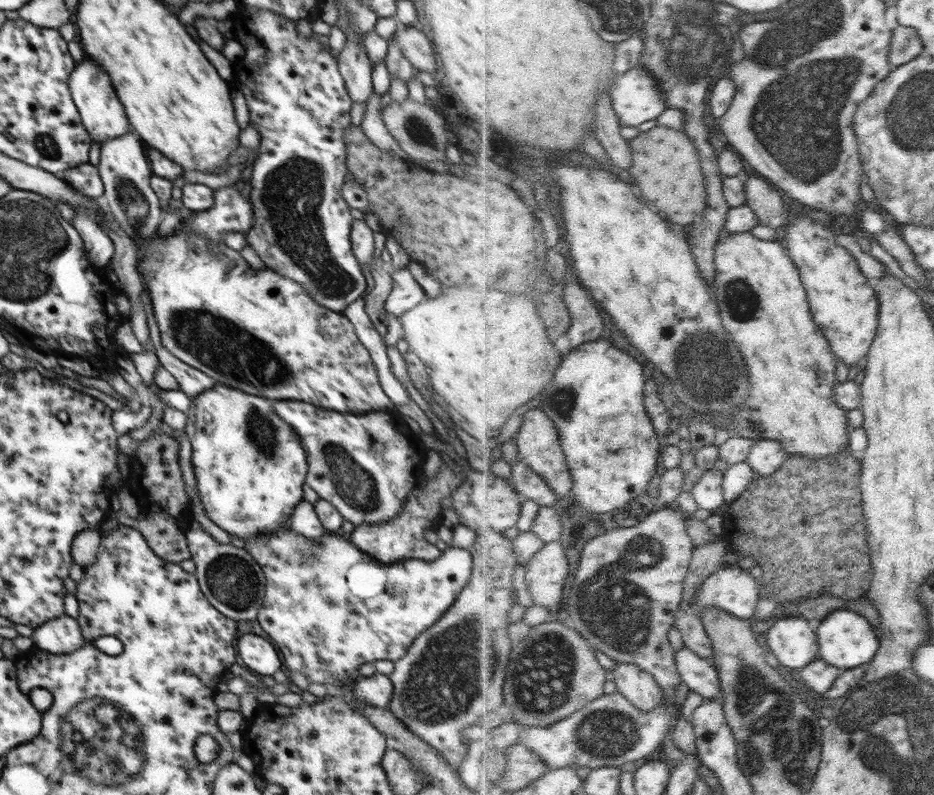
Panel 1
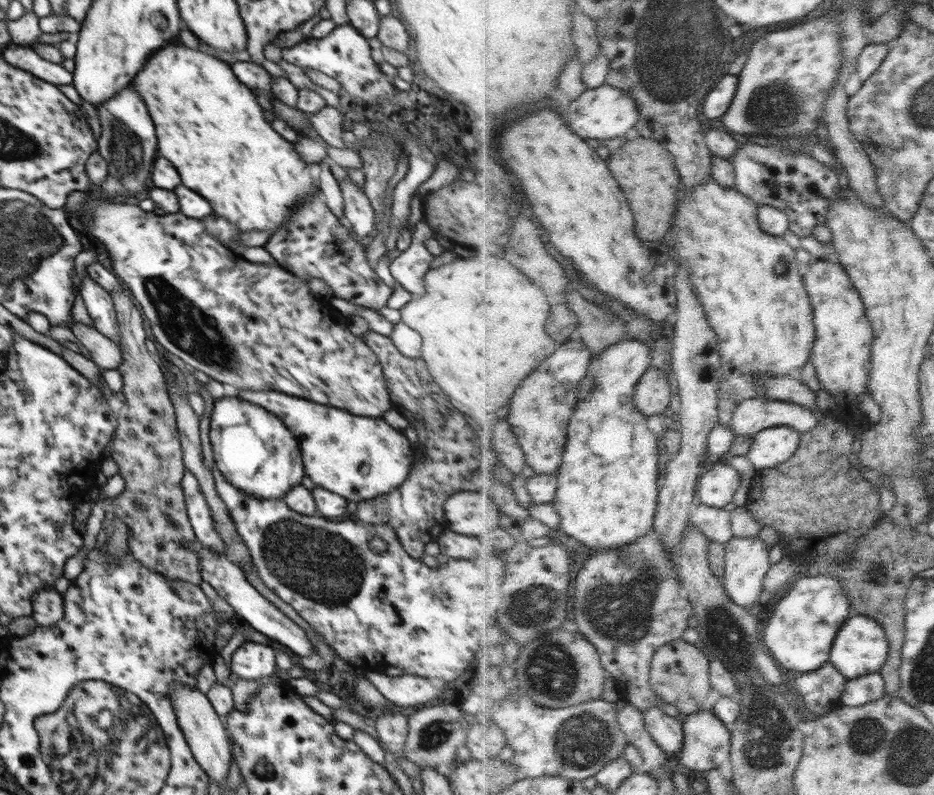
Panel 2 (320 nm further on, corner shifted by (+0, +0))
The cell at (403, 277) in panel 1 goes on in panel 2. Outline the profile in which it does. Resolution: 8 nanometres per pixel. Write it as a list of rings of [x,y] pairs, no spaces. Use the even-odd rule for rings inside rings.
[[[424,220],[418,221],[412,233],[410,246],[394,259],[390,272],[396,282],[400,283],[412,296],[425,293],[424,275],[431,268],[433,256],[425,247],[425,241],[435,236],[434,230]]]

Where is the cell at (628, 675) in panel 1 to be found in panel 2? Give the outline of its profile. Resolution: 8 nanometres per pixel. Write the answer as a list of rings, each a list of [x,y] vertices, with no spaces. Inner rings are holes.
[[[655,706],[644,714],[648,730],[668,755],[673,758],[675,754],[682,754],[686,744],[685,722],[665,714],[662,706]]]

